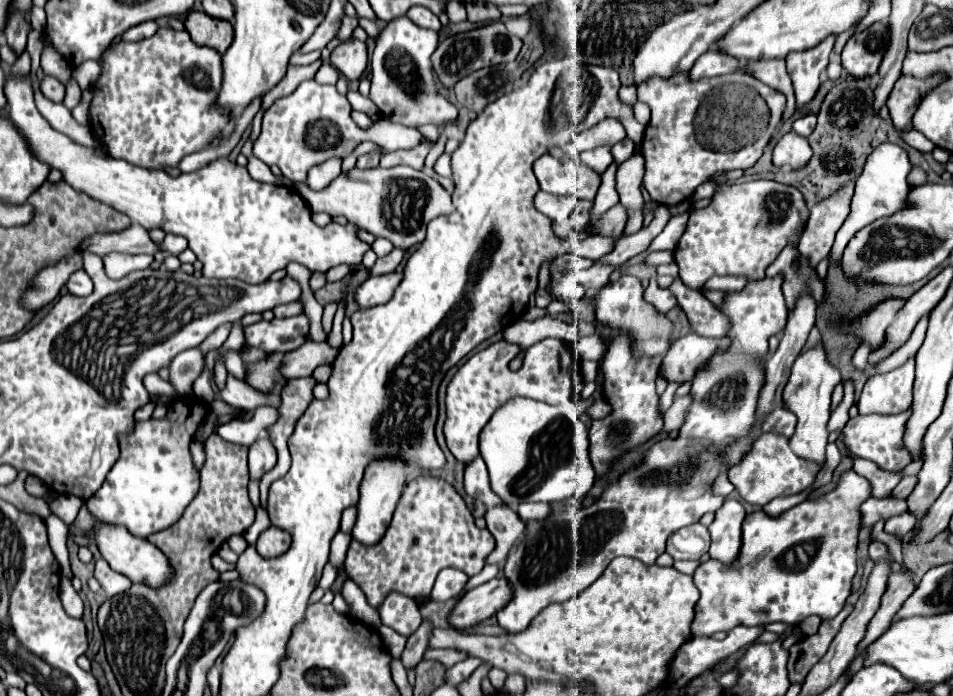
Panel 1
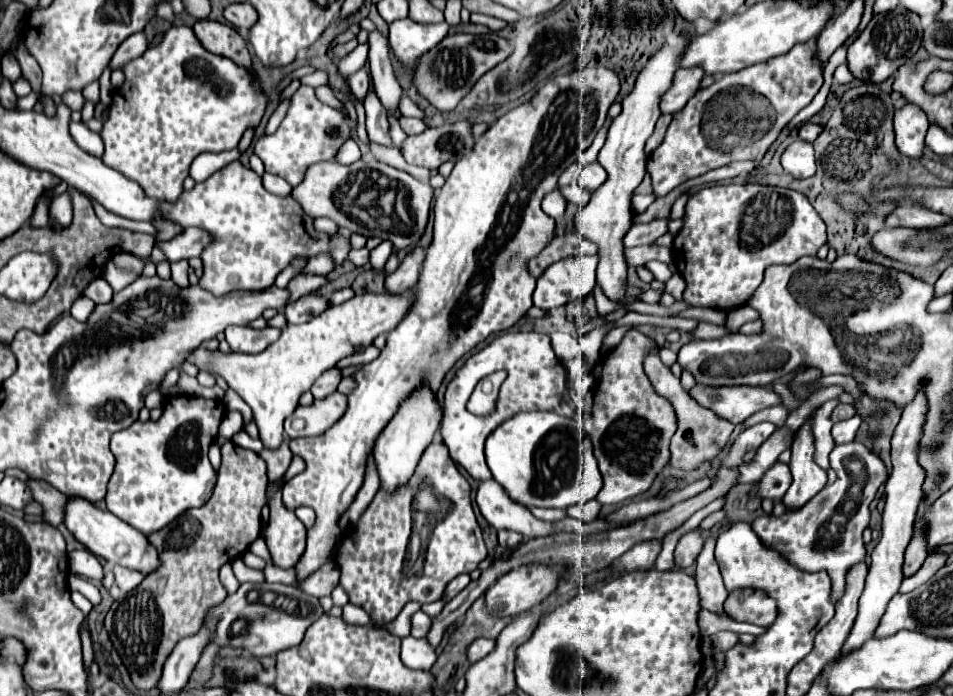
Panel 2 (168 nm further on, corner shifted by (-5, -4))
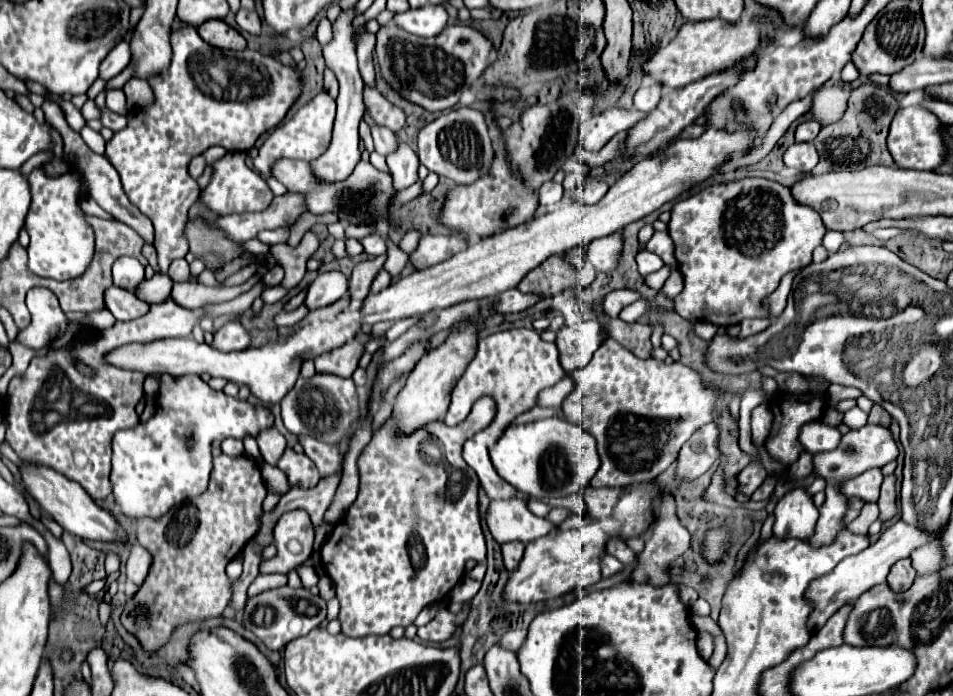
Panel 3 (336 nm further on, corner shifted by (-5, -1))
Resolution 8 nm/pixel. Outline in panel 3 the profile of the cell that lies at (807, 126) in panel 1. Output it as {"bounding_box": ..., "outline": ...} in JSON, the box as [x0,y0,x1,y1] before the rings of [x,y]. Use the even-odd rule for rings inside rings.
{"bounding_box":[795,120,821,142],"outline":[[[805,120],[797,126],[795,130],[795,140],[797,142],[811,142],[821,130],[821,124],[817,120]]]}

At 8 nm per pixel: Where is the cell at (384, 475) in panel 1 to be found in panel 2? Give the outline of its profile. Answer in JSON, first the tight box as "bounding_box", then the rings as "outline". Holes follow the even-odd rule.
{"bounding_box":[373,391,443,491],"outline":[[[415,391],[413,395],[409,395],[409,401],[405,399],[405,403],[401,403],[401,411],[397,411],[397,415],[387,423],[385,431],[381,431],[373,447],[375,463],[381,477],[381,489],[393,491],[409,481],[423,451],[433,441],[433,435],[437,433],[441,419],[443,411],[439,399],[437,395],[429,395],[429,391]]]}

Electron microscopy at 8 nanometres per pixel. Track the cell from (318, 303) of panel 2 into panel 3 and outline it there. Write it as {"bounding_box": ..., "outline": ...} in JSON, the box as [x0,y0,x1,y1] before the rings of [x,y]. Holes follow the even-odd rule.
{"bounding_box":[305,272,347,310],"outline":[[[325,272],[319,274],[307,290],[305,306],[309,310],[317,310],[337,302],[347,292],[347,278],[341,272]]]}

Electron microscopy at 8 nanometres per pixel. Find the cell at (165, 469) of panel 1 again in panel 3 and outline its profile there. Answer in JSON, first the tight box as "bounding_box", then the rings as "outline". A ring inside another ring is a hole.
{"bounding_box":[111,376,273,518],"outline":[[[161,376],[161,388],[157,398],[157,412],[151,420],[139,422],[129,430],[119,430],[113,436],[113,470],[111,484],[115,504],[127,518],[159,518],[167,514],[173,506],[195,498],[207,490],[207,482],[213,470],[211,462],[211,442],[215,438],[243,438],[245,434],[257,436],[259,430],[273,426],[273,416],[263,406],[253,406],[225,392],[215,392],[199,376]]]}

